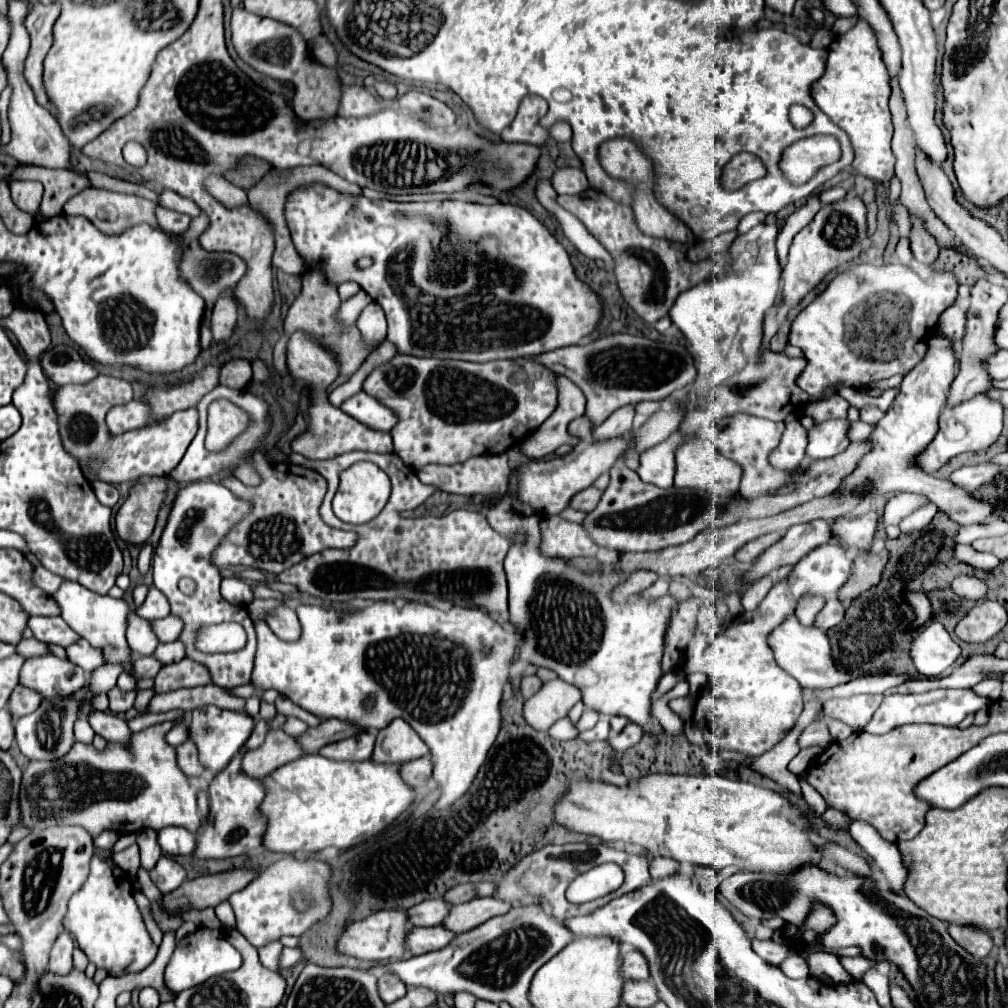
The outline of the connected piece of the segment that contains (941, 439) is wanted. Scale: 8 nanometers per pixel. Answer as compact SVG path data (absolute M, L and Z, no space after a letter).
M978 394L974 396L974 400L968 400L966 404L960 404L958 408L952 408L950 412L942 412L938 436L934 438L930 448L922 452L922 456L918 458L918 464L922 464L926 472L940 470L950 458L958 454L982 452L990 448L996 442L1000 430L1002 430L1002 406L998 402L988 400L984 394Z

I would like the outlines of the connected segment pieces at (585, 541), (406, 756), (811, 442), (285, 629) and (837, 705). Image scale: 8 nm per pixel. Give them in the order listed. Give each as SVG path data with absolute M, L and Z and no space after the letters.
M544 516L542 520L542 552L546 556L594 558L600 564L618 564L620 552L594 544L582 524L568 522L560 516Z
M402 718L392 720L384 730L378 730L378 740L374 748L374 760L384 764L404 764L426 756L430 750L420 740L416 730Z
M826 420L826 424L818 424L808 432L806 456L812 460L834 458L846 450L850 444L846 438L848 420Z
M278 604L274 610L266 612L264 616L266 624L276 632L278 638L282 640L298 640L300 634L300 622L296 612L288 604Z
M856 694L852 698L832 698L824 704L824 714L848 724L852 730L864 728L878 710L882 694Z

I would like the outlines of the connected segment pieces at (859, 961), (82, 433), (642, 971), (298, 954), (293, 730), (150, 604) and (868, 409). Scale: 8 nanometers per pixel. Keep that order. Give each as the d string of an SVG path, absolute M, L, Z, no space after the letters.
M842 956L842 958L840 958L840 964L844 966L844 970L846 970L854 980L862 980L862 976L864 976L870 968L876 968L876 966L878 966L876 960L870 960L870 958L864 958L864 956L856 956L856 958Z
M104 376L108 378L108 384L104 382L102 388L94 384L82 384L80 386L80 412L64 412L64 428L62 442L66 444L66 450L74 454L80 460L80 466L92 466L98 470L100 480L122 484L122 482L136 482L142 476L168 476L172 468L178 466L182 460L186 448L196 436L198 430L198 412L196 408L174 412L172 416L160 420L158 424L140 428L136 432L126 432L116 438L108 434L108 428L104 424L104 416L110 408L124 404L124 400L132 400L132 386L128 380Z
M630 950L622 956L622 976L626 976L626 980L648 980L650 978L650 968L642 952Z
M284 948L282 958L280 958L280 968L292 968L300 960L302 960L302 950L300 948Z
M288 718L284 730L290 732L292 736L300 736L300 734L304 734L304 732L308 730L308 726L306 726L302 720L298 720L298 718Z
M150 588L144 604L140 608L136 608L136 614L140 618L146 618L146 620L160 620L160 618L166 618L170 614L170 604L168 604L168 598L158 590L158 588Z
M864 406L864 408L860 408L860 420L866 422L866 424L876 424L882 416L884 416L884 412L878 410L878 408L874 408L874 406Z

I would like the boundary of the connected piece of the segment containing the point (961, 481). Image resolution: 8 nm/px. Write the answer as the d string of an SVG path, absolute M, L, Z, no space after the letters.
M984 462L984 464L976 464L976 466L964 466L964 468L958 468L950 474L948 482L952 482L954 486L960 486L960 488L966 488L966 492L970 490L976 490L980 488L986 480L990 480L994 474L998 474L1002 468L1000 466L994 466L990 462Z

